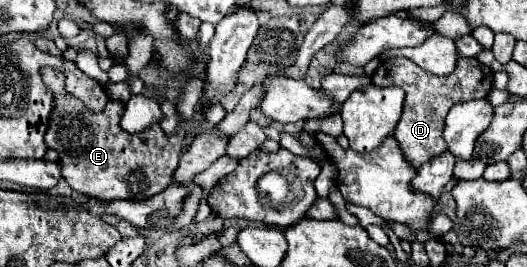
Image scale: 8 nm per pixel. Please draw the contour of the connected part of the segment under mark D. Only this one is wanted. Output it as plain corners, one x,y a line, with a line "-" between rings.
389,58
381,62
371,80
379,86
401,86
405,90
405,106
403,116
395,128
395,138
409,162
419,168
427,160
443,154
447,150
447,142
443,140
443,122
449,110
467,100
485,98
493,84
493,70
481,64
477,58
459,58
457,68
449,76
435,76
421,70
417,64
407,58

